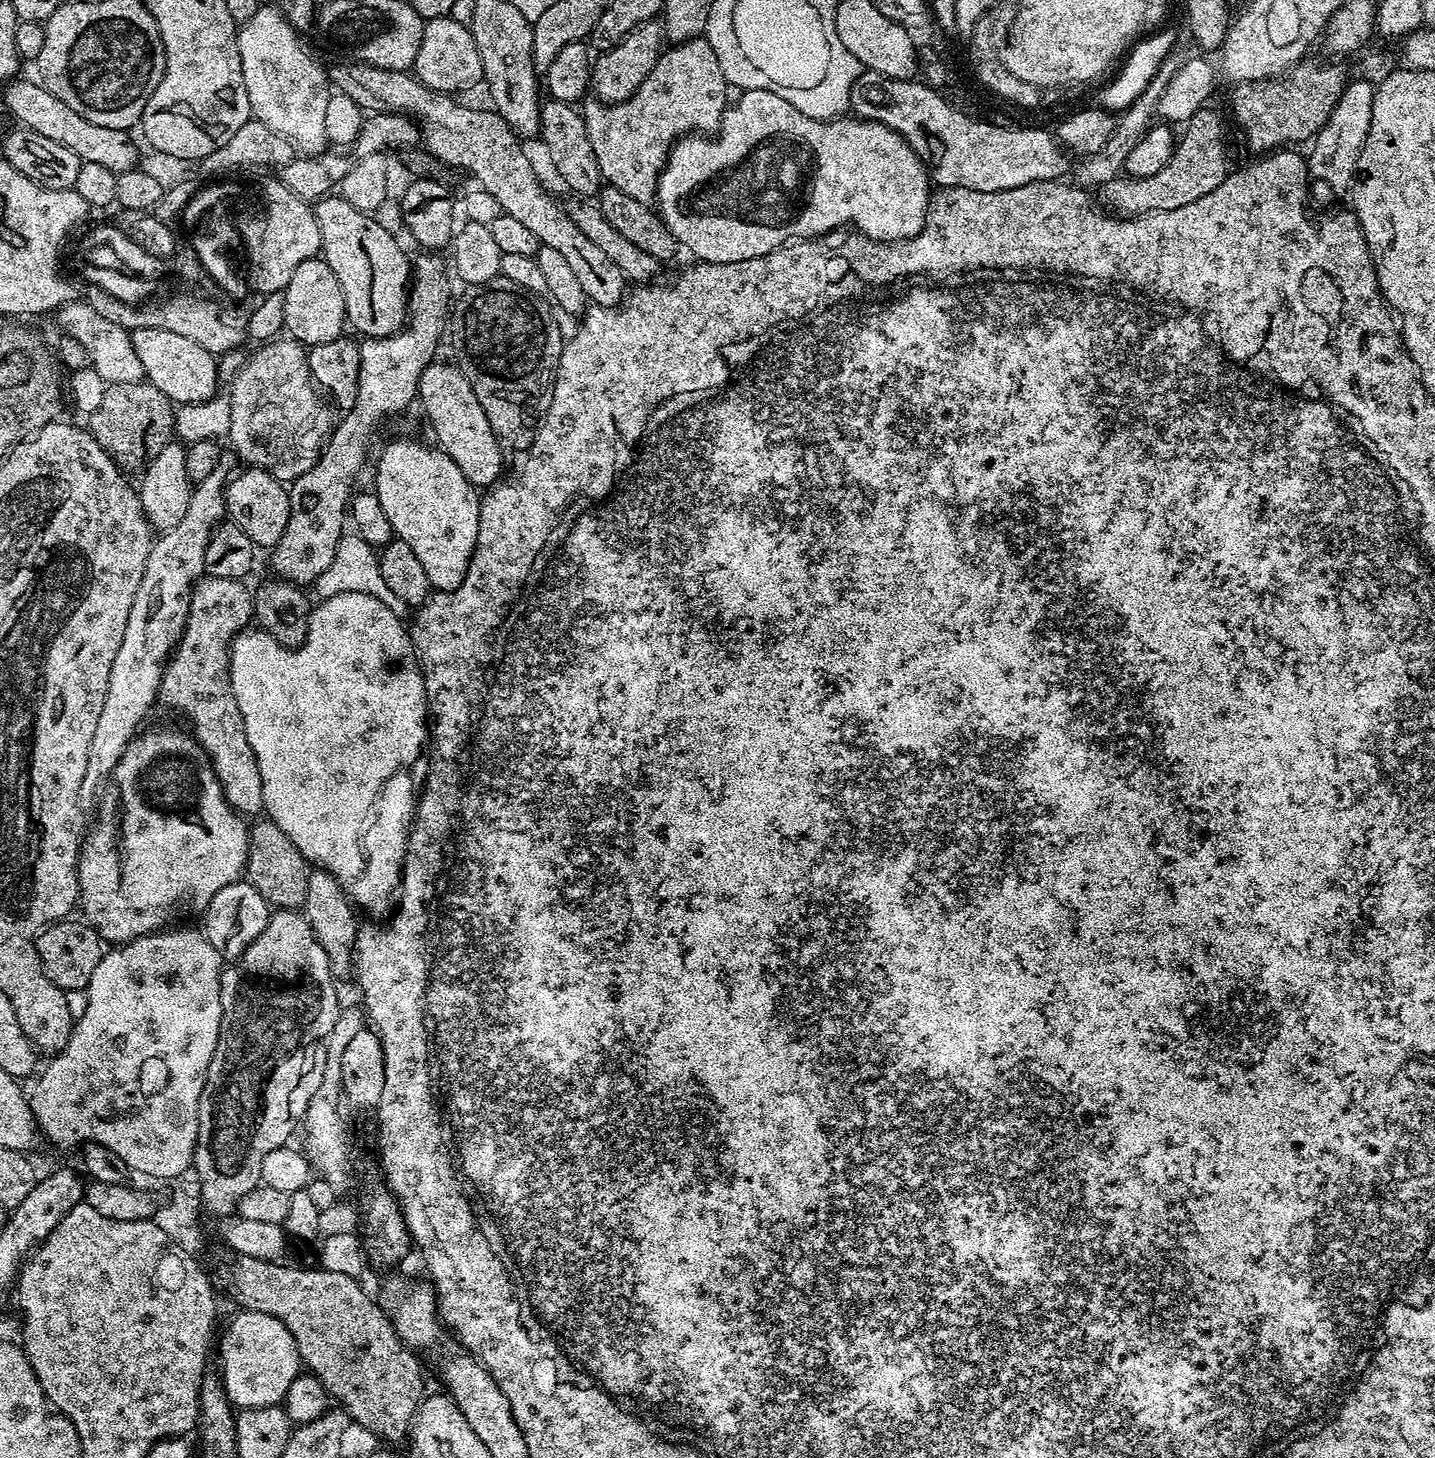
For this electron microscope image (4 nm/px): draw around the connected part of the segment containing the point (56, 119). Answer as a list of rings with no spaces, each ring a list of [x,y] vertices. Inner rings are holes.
[[[13,79],[4,92],[4,104],[16,122],[34,130],[34,134],[42,134],[54,142],[62,142],[62,146],[66,146],[66,150],[74,150],[74,154],[78,154],[82,162],[99,162],[101,166],[106,166],[106,170],[117,174],[129,172],[131,168],[137,167],[139,160],[136,159],[139,158],[140,152],[125,129],[94,126],[94,122],[82,118],[82,114],[66,106],[62,98],[54,98],[54,94],[50,94],[50,90],[46,90],[43,84],[31,84],[28,80],[20,79]]]

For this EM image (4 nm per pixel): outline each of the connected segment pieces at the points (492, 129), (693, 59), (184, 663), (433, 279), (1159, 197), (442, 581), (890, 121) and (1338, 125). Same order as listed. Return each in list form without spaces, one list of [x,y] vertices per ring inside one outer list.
[[[343,62],[344,64],[336,64],[333,68],[329,67],[327,69],[328,78],[331,84],[331,87],[335,89],[337,93],[346,95],[350,98],[351,101],[355,102],[360,109],[363,109],[365,113],[371,114],[374,112],[399,112],[402,116],[411,116],[413,120],[416,121],[419,129],[420,135],[422,137],[423,147],[426,149],[429,156],[434,160],[440,161],[441,165],[447,166],[448,164],[452,168],[461,168],[464,172],[469,172],[470,175],[476,179],[475,183],[481,188],[485,188],[489,194],[493,196],[494,199],[498,202],[501,213],[503,215],[509,216],[510,218],[518,218],[518,222],[523,222],[530,231],[534,234],[536,238],[540,240],[541,245],[550,247],[551,249],[558,250],[559,253],[566,258],[568,265],[571,269],[574,270],[575,277],[578,278],[578,281],[582,284],[582,290],[585,291],[587,299],[591,301],[593,305],[602,307],[602,308],[614,308],[617,307],[623,301],[626,295],[626,281],[622,270],[618,270],[618,266],[614,266],[614,262],[610,262],[609,256],[601,250],[599,246],[594,246],[594,242],[590,242],[590,238],[586,238],[586,234],[583,234],[582,230],[579,230],[578,226],[574,225],[572,219],[569,218],[567,209],[561,204],[561,206],[548,194],[547,190],[542,186],[538,177],[536,177],[536,172],[532,169],[532,160],[530,157],[524,153],[524,148],[522,145],[521,137],[517,136],[513,132],[512,127],[509,126],[503,118],[498,115],[494,110],[489,110],[487,107],[476,109],[476,108],[467,108],[464,104],[459,104],[459,99],[453,98],[449,93],[446,92],[431,92],[427,86],[420,80],[417,80],[415,75],[411,71],[399,72],[398,70],[382,70],[381,68],[375,68],[369,64],[357,64],[355,62]]]
[[[697,38],[665,47],[646,82],[642,82],[642,86],[638,86],[630,98],[609,105],[595,98],[585,99],[582,115],[586,122],[586,134],[590,138],[590,147],[594,149],[594,158],[598,158],[598,170],[603,183],[616,187],[638,202],[651,205],[656,198],[656,184],[660,181],[673,144],[689,134],[715,133],[724,117],[724,109],[730,103],[728,92],[730,85],[722,74],[722,66],[718,66],[714,46],[710,46],[706,38]]]
[[[210,575],[196,583],[188,621],[176,651],[164,666],[158,697],[161,705],[164,703],[166,707],[181,712],[192,723],[190,731],[212,761],[212,768],[224,787],[225,798],[241,814],[259,813],[264,807],[258,762],[246,738],[242,710],[238,710],[232,683],[228,681],[228,654],[232,651],[232,640],[254,620],[253,593],[246,585],[244,580]]]
[[[420,254],[424,256],[415,257],[414,267],[411,269],[410,276],[410,291],[408,294],[408,319],[403,328],[400,331],[394,333],[392,336],[373,336],[371,338],[364,338],[359,341],[360,346],[360,374],[358,378],[358,398],[354,402],[354,406],[347,409],[343,413],[344,416],[335,421],[332,434],[328,437],[328,443],[320,449],[320,457],[318,462],[310,469],[306,474],[302,474],[297,480],[291,481],[290,487],[288,488],[288,497],[290,498],[290,522],[286,522],[286,530],[282,534],[282,538],[278,538],[275,548],[271,549],[270,556],[272,556],[272,568],[277,577],[281,580],[289,580],[291,584],[298,584],[301,586],[312,586],[315,585],[318,577],[326,570],[330,570],[330,562],[334,562],[334,554],[338,550],[340,545],[340,537],[345,535],[346,528],[344,528],[344,520],[346,524],[346,513],[350,508],[350,497],[353,495],[354,489],[357,487],[356,479],[360,476],[360,471],[364,468],[364,463],[368,460],[368,447],[372,444],[372,439],[376,436],[376,428],[380,428],[384,424],[384,420],[388,420],[391,416],[396,416],[399,412],[407,410],[411,404],[417,399],[420,391],[420,379],[422,374],[426,370],[426,366],[433,363],[437,359],[436,347],[440,344],[440,335],[445,335],[446,332],[446,321],[450,316],[450,300],[448,304],[448,280],[444,277],[444,264],[439,260],[439,255],[436,254]]]
[[[1205,106],[1190,117],[1182,130],[1184,136],[1182,132],[1182,139],[1172,151],[1170,162],[1166,162],[1158,174],[1141,180],[1120,174],[1099,187],[1099,207],[1117,218],[1145,216],[1147,212],[1169,212],[1190,206],[1190,202],[1198,202],[1198,198],[1206,198],[1206,194],[1218,190],[1220,183],[1230,175],[1223,118],[1211,106]]]
[[[408,440],[386,445],[380,452],[380,461],[376,464],[374,491],[378,502],[382,502],[382,511],[386,513],[386,518],[390,518],[395,539],[406,542],[406,546],[414,550],[414,555],[418,557],[418,562],[422,562],[422,570],[426,570],[426,578],[435,591],[449,592],[468,577],[470,558],[478,542],[482,496],[462,474],[462,470],[454,466],[454,462],[445,452],[441,452],[439,447],[431,447],[411,444]]]
[[[861,71],[848,102],[859,119],[890,126],[899,134],[924,163],[931,183],[940,188],[1001,192],[1043,180],[1060,180],[1070,172],[1069,153],[1053,133],[1051,136],[1044,128],[1007,128],[1004,124],[975,120],[967,116],[965,109],[948,104],[942,94],[916,78],[899,80]]]
[[[1353,79],[1344,85],[1342,98],[1334,106],[1334,114],[1322,126],[1322,130],[1311,141],[1312,153],[1307,153],[1308,175],[1312,181],[1310,192],[1322,203],[1328,204],[1335,196],[1340,196],[1351,189],[1356,179],[1356,163],[1362,154],[1366,134],[1370,134],[1370,118],[1374,110],[1376,89],[1370,81]]]

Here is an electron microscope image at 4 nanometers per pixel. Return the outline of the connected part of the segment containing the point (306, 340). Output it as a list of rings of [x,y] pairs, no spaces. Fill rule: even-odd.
[[[323,258],[307,260],[294,270],[290,282],[283,291],[286,302],[284,332],[299,344],[311,346],[322,342],[334,342],[334,338],[345,335],[344,295],[334,270]]]

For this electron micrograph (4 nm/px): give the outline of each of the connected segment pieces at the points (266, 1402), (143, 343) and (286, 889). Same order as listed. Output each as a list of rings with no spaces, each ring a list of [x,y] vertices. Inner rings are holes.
[[[240,1310],[237,1313],[237,1316],[228,1324],[228,1333],[218,1340],[218,1348],[220,1344],[218,1375],[220,1381],[224,1383],[228,1400],[236,1410],[279,1405],[283,1401],[286,1390],[290,1390],[290,1382],[294,1382],[294,1378],[302,1372],[298,1346],[294,1346],[294,1338],[290,1330],[286,1330],[286,1326],[278,1318],[247,1310]]]
[[[134,328],[131,329],[131,334],[134,351],[138,354],[138,362],[142,362],[142,370],[148,383],[158,386],[158,390],[162,390],[162,394],[166,394],[166,398],[170,398],[173,405],[206,402],[210,397],[217,395],[217,357],[202,346],[198,346],[198,342],[194,342],[194,338],[185,338],[183,334],[174,334],[174,330],[162,330],[161,328]]]
[[[261,818],[255,825],[251,825],[248,834],[248,866],[246,869],[246,879],[249,884],[262,894],[262,898],[267,900],[273,909],[290,908],[299,909],[306,898],[306,882],[310,865],[304,859],[298,846],[278,830],[278,826],[273,820]]]

